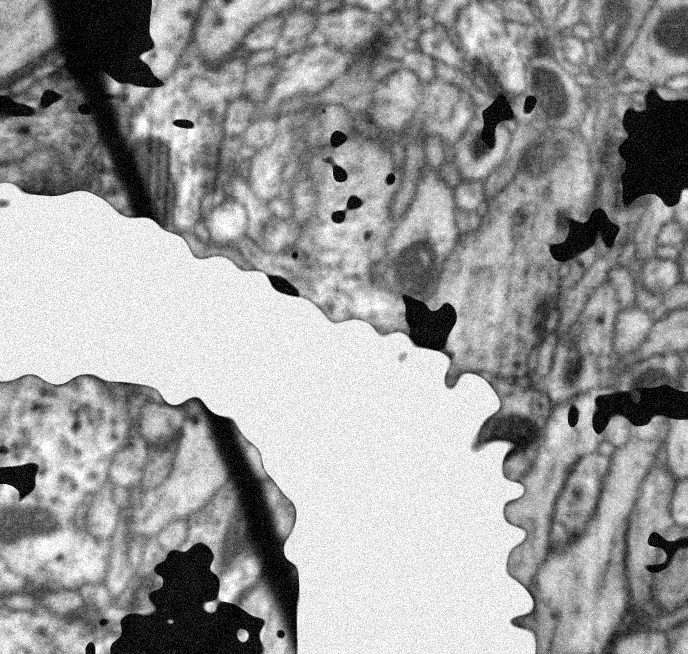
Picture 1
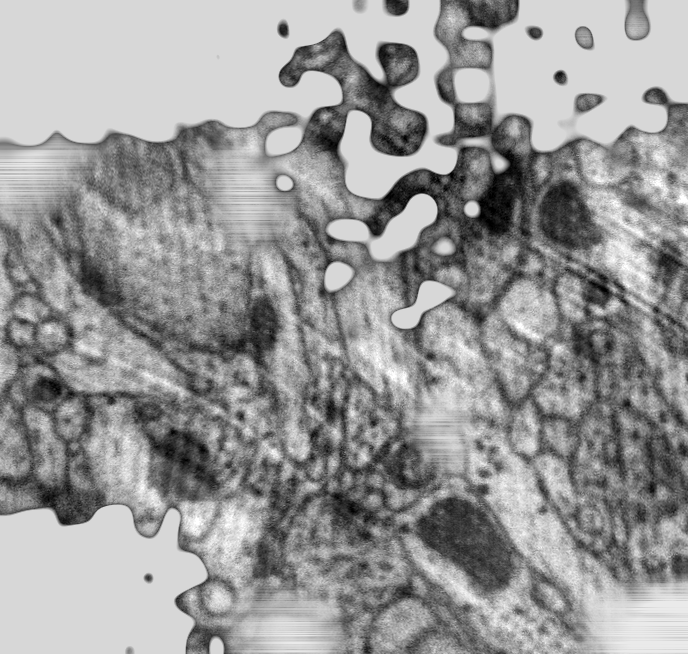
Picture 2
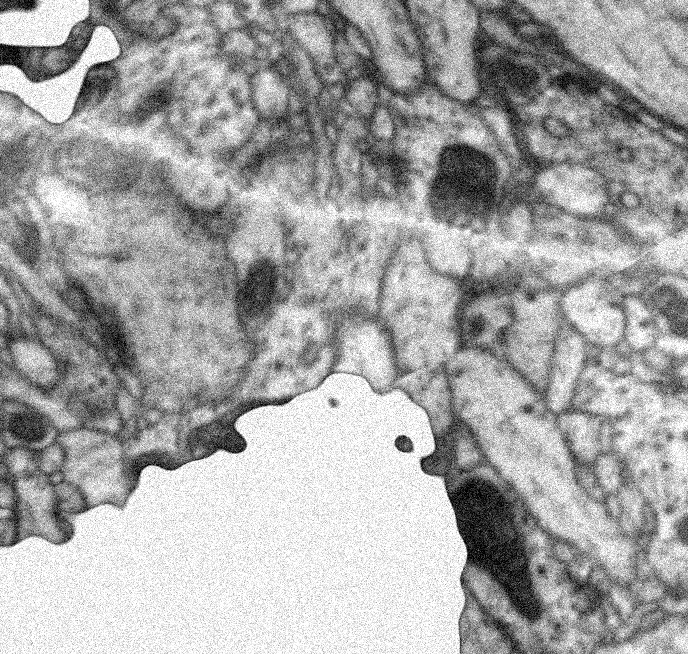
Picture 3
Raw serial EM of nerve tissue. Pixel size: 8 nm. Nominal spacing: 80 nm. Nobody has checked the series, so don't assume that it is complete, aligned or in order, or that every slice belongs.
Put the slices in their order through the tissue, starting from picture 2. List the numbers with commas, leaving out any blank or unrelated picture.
2, 3, 1

